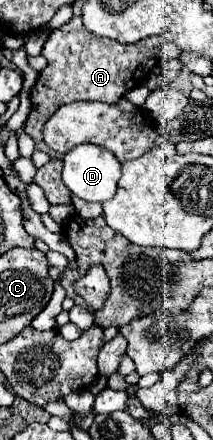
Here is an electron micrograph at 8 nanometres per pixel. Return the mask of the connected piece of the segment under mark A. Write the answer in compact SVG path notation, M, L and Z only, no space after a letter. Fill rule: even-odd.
M72 17L64 27L52 31L42 55L48 59L48 67L40 73L36 89L32 89L32 111L24 125L26 135L36 143L42 143L44 123L56 113L60 105L72 101L104 101L118 103L126 91L144 83L150 71L162 61L162 41L156 37L140 39L134 45L120 45L108 37L98 37L84 29L80 17Z

